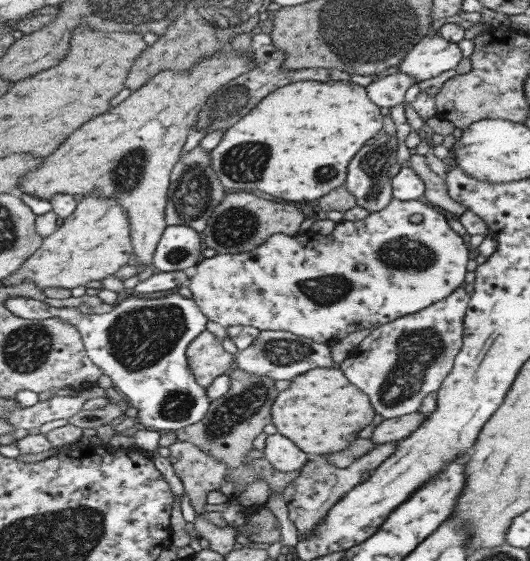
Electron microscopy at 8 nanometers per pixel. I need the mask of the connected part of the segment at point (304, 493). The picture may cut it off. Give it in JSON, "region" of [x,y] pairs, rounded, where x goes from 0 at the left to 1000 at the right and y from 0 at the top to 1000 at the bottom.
{"region":[[[751,788],[717,791],[711,800],[653,834],[636,832],[613,818],[589,818],[589,822],[583,818],[575,832],[568,836],[568,845],[534,875],[538,889],[545,895],[547,925],[558,934],[566,957],[591,954],[611,922],[617,922],[617,911],[628,900],[636,900],[655,877],[681,865],[689,854],[689,843],[704,843],[742,807],[747,807],[749,797]]]}

